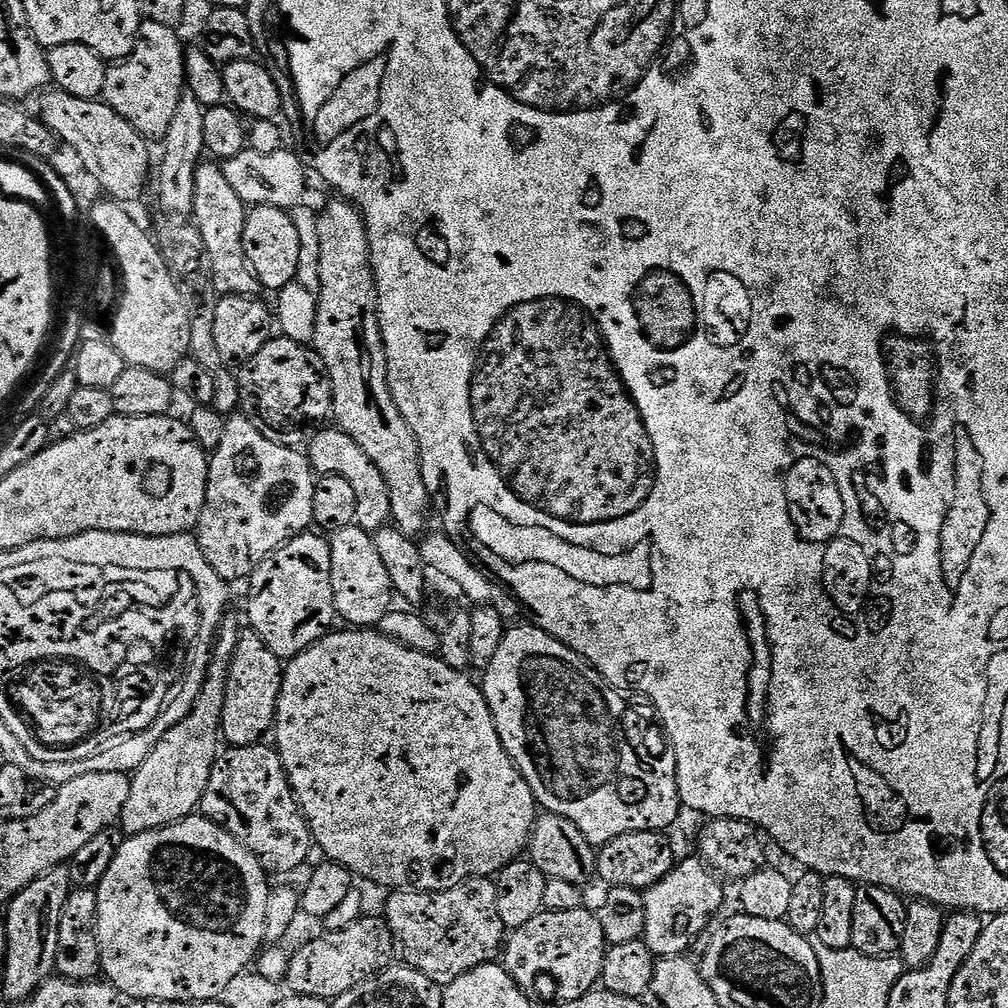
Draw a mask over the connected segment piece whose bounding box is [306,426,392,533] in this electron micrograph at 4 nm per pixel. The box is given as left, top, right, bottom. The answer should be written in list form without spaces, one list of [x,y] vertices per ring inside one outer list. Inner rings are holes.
[[[339,426],[321,427],[320,431],[308,441],[306,445],[306,455],[308,461],[312,463],[313,473],[321,477],[337,475],[339,478],[346,478],[350,482],[351,488],[357,495],[359,504],[358,525],[362,531],[374,533],[379,528],[389,527],[392,519],[390,510],[390,490],[386,490],[386,478],[382,478],[382,473],[378,471],[378,466],[366,458],[366,453],[362,451],[362,446],[350,438]]]

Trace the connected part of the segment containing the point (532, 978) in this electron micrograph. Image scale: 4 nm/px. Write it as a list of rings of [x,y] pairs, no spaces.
[[[587,907],[561,912],[543,911],[538,914],[538,918],[530,918],[530,922],[526,922],[526,926],[515,929],[507,937],[502,949],[502,963],[510,974],[510,978],[514,978],[518,987],[529,994],[535,993],[536,979],[540,975],[549,976],[556,983],[557,1001],[563,1002],[587,996],[601,983],[605,951],[606,941],[602,934],[602,922],[598,922],[595,911],[589,910]]]

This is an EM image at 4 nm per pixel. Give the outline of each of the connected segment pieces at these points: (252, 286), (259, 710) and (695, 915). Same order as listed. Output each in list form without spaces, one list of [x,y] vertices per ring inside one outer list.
[[[219,163],[197,164],[194,174],[194,206],[191,215],[194,217],[196,228],[202,234],[202,242],[206,242],[206,254],[210,254],[210,267],[214,273],[212,281],[217,294],[259,297],[262,289],[258,278],[248,265],[246,250],[242,242],[246,205],[234,192],[229,182],[226,182],[226,174],[223,173]]]
[[[251,630],[241,631],[228,671],[226,706],[222,710],[220,723],[223,739],[231,747],[245,748],[261,743],[265,739],[264,735],[273,731],[284,669],[281,657],[274,655],[258,633]]]
[[[699,857],[681,859],[670,874],[645,891],[646,926],[643,940],[655,957],[687,953],[690,940],[702,933],[724,902],[723,884]]]

